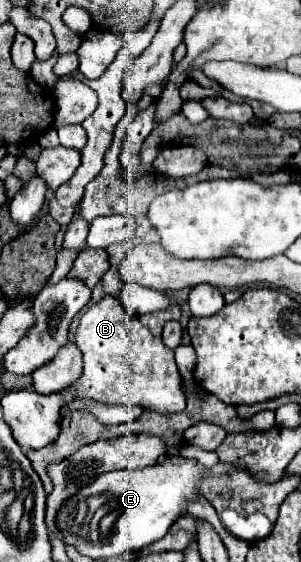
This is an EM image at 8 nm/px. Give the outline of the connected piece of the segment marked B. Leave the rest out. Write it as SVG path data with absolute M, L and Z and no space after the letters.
M102 297L98 303L94 303L94 305L90 305L90 307L86 309L86 313L84 313L84 315L80 317L80 321L78 321L78 329L74 331L74 343L76 343L76 347L82 351L82 357L84 357L84 369L82 369L82 379L74 381L74 385L68 385L66 389L60 391L60 393L70 391L70 389L76 391L76 395L74 395L72 399L68 399L66 403L70 403L70 401L74 401L74 399L90 399L90 401L104 403L104 405L138 405L138 407L146 407L146 409L150 409L150 411L158 411L158 413L164 413L164 415L184 411L184 395L182 395L182 389L180 389L182 379L180 379L178 369L176 369L176 363L174 363L174 351L172 351L170 347L166 347L166 345L162 343L162 339L154 337L154 335L138 321L138 317L132 317L132 315L120 305L120 301L118 301L116 297Z

